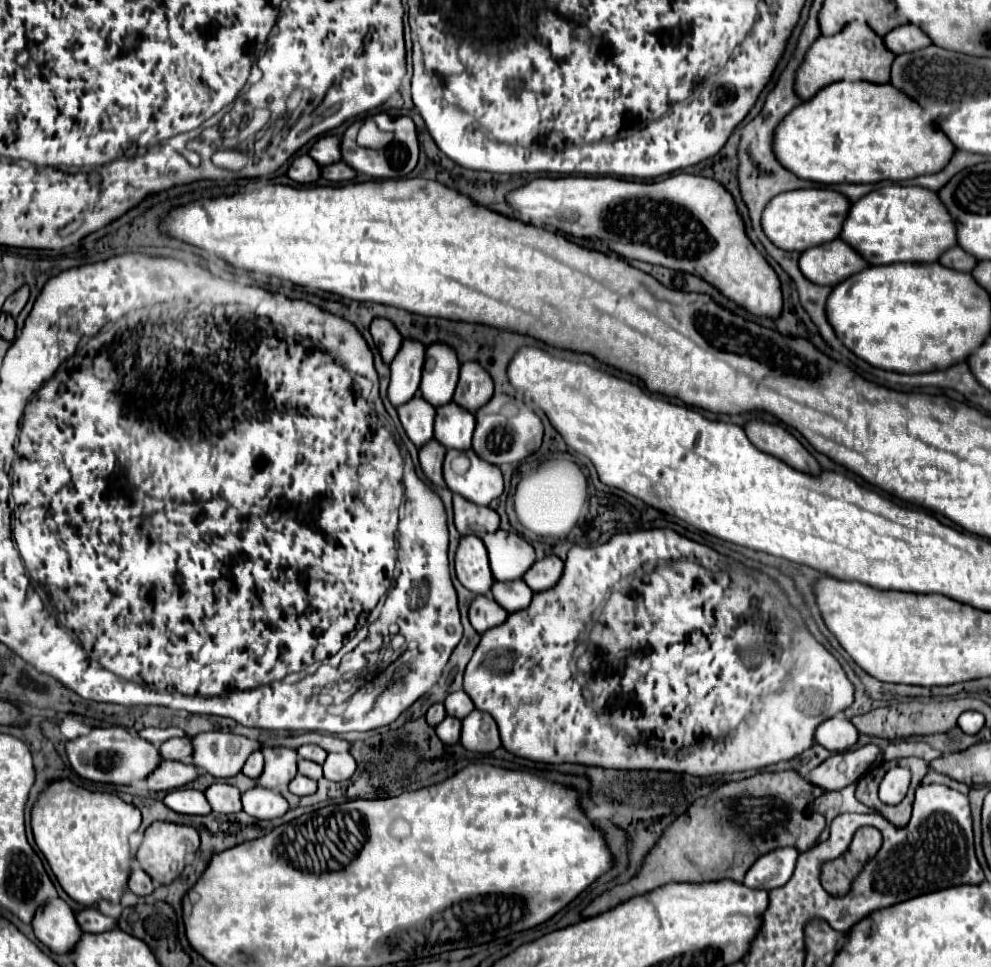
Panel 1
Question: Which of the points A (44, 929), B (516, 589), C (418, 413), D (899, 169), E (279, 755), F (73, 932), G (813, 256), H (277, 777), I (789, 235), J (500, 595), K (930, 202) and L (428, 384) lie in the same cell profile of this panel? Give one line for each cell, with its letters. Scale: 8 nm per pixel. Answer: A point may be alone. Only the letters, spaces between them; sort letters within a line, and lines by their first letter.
A F
B J
C
D
E H
G
I
K
L

